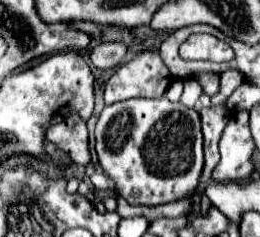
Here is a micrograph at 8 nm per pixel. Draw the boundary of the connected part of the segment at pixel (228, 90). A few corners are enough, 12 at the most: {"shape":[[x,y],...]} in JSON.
{"shape":[[237,70],[220,74],[220,90],[211,97],[213,105],[225,103],[244,82]]}

